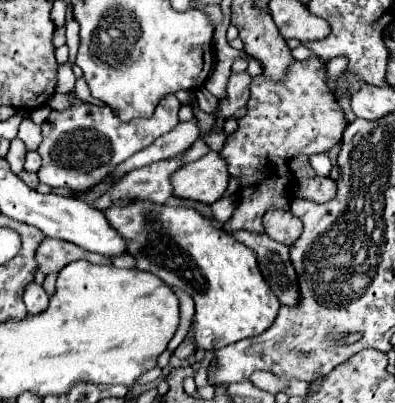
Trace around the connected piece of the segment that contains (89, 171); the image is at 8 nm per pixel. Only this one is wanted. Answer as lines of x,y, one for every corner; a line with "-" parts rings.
171,94
157,104
151,118
133,118
131,122
119,120
119,116
109,106
95,106
77,98
69,110
51,110
49,118
45,120
45,124
49,124
49,130
45,132
43,142
37,150
43,158
43,164
37,172
39,180
51,188
71,188
73,192
93,188
129,156
147,148
159,136
171,132
179,124
179,106
181,104
177,96

